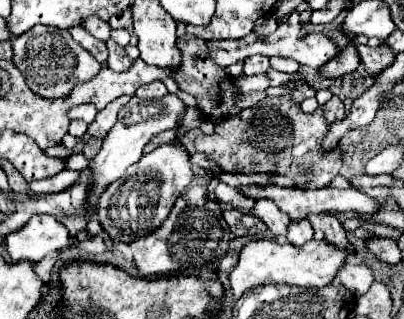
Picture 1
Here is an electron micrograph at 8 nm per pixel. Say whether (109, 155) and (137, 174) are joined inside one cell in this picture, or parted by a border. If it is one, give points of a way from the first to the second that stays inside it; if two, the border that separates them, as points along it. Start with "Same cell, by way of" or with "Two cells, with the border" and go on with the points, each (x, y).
Two cells, with the border (93, 216), (98, 210), (99, 196), (107, 189), (107, 186), (110, 186), (115, 180), (122, 178), (127, 168), (138, 162), (142, 158), (143, 153)

